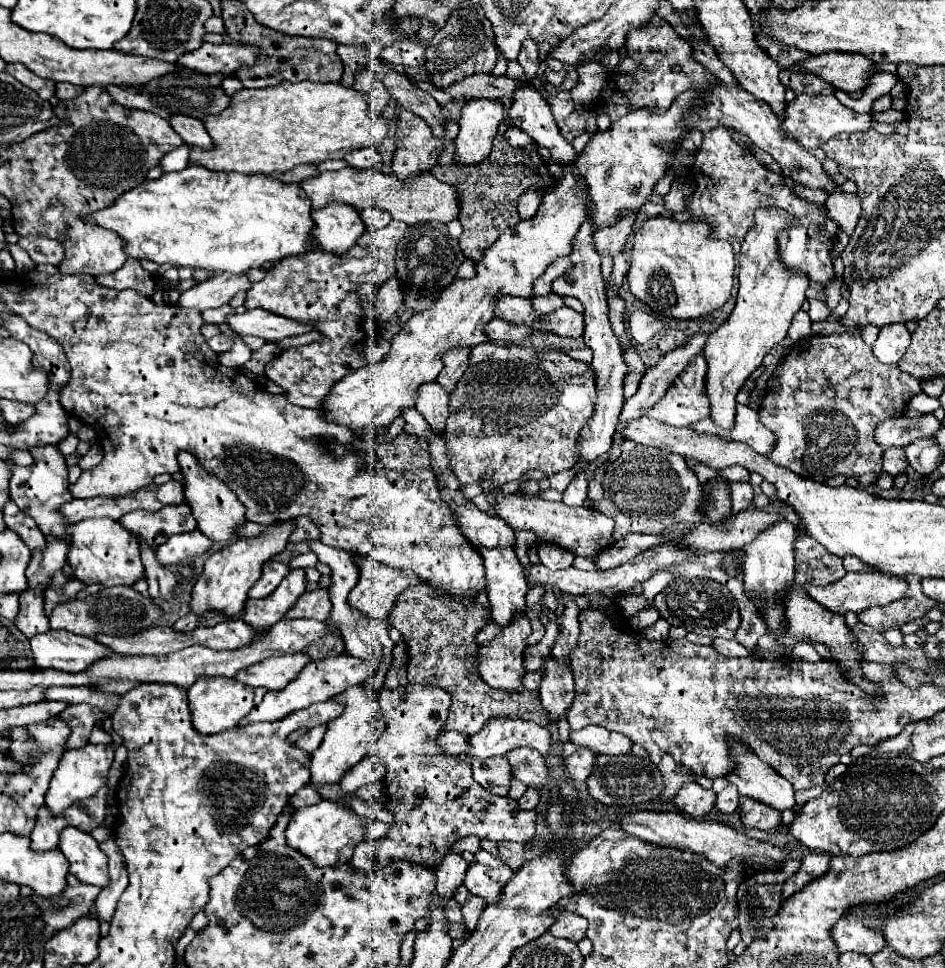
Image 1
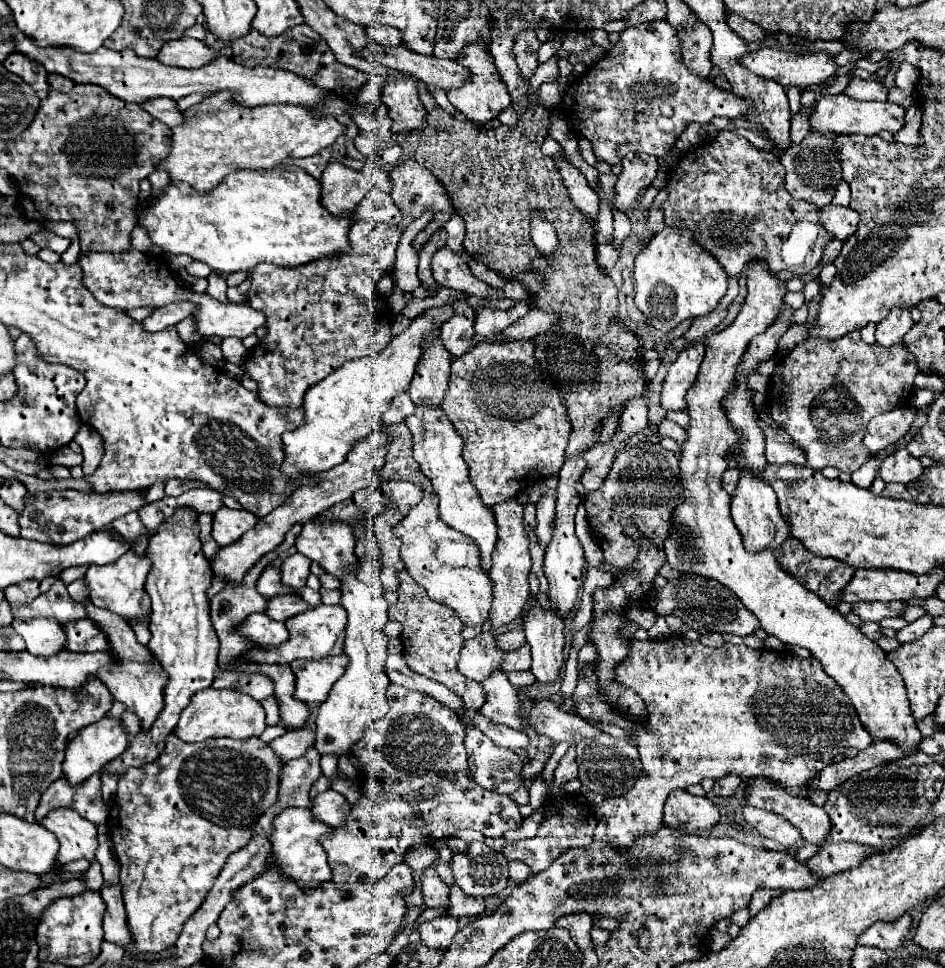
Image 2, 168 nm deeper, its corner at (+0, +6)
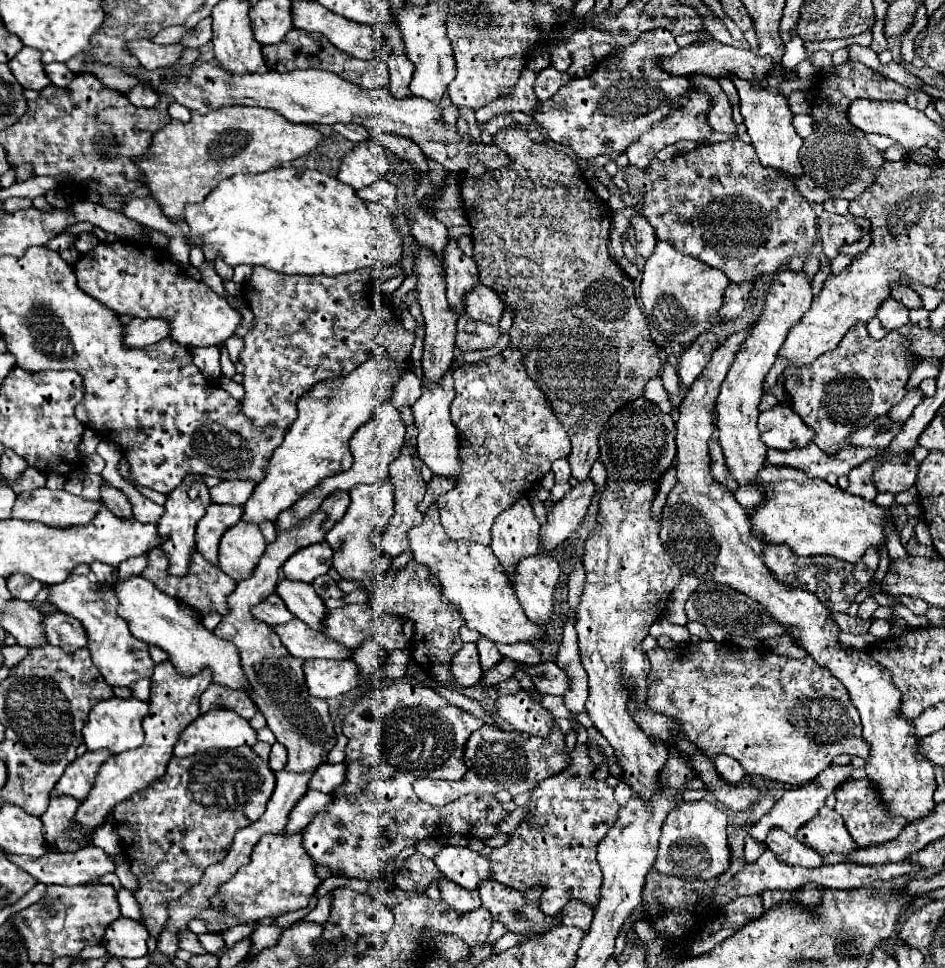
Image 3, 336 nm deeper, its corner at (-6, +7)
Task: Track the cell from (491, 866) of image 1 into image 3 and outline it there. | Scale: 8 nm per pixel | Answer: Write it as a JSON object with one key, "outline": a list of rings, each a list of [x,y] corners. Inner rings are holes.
{"outline":[[[443,846],[433,862],[447,880],[467,890],[475,890],[479,882],[491,880],[491,860],[467,846]]]}

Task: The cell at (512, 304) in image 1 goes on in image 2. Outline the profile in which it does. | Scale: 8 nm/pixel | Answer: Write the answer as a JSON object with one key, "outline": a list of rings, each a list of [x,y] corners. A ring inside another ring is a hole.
{"outline":[[[441,247],[433,255],[431,273],[433,273],[433,279],[441,287],[449,287],[449,289],[455,289],[455,291],[465,291],[469,295],[489,297],[489,299],[503,297],[503,291],[493,289],[487,283],[473,277],[469,267],[463,263],[463,259],[457,253],[453,253],[449,247]]]}

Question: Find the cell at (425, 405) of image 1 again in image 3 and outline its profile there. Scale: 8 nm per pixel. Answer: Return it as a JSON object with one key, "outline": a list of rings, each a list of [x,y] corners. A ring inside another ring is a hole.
{"outline":[[[419,248],[417,260],[415,260],[415,274],[417,274],[417,292],[419,292],[419,304],[425,318],[425,346],[423,346],[423,382],[439,382],[443,374],[451,368],[455,360],[455,324],[457,316],[451,312],[447,298],[445,298],[445,282],[443,282],[443,268],[435,254],[431,254],[427,248]]]}

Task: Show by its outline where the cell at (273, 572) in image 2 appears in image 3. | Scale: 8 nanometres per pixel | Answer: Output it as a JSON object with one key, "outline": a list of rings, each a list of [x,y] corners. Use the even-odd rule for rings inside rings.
{"outline":[[[285,578],[277,584],[275,594],[279,594],[283,598],[287,608],[299,620],[303,620],[313,630],[321,630],[321,620],[323,620],[327,608],[323,606],[321,596],[317,596],[317,592],[313,590],[311,584],[295,582],[295,580]]]}

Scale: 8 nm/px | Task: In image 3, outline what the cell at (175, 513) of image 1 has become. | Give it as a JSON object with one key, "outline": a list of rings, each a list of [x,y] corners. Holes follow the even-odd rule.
{"outline":[[[239,480],[239,482],[219,482],[217,486],[213,486],[209,490],[211,494],[211,502],[213,504],[243,504],[247,502],[247,498],[251,496],[255,488],[255,482],[245,482],[245,480]]]}

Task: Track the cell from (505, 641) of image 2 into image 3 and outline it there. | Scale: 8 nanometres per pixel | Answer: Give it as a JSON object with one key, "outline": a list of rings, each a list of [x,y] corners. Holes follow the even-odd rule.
{"outline":[[[519,642],[519,644],[497,644],[497,650],[505,656],[505,658],[511,658],[519,664],[525,664],[525,666],[537,666],[541,662],[541,654],[539,650],[535,650],[529,642]]]}

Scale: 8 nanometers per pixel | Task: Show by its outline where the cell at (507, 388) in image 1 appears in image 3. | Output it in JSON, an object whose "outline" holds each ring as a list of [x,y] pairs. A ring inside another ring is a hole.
{"outline":[[[507,346],[499,354],[481,362],[457,366],[453,380],[455,400],[451,404],[451,420],[459,434],[459,456],[463,458],[463,466],[455,488],[437,498],[437,508],[441,514],[441,524],[451,540],[489,544],[495,518],[507,510],[511,502],[527,496],[535,488],[535,482],[539,482],[551,470],[555,460],[569,456],[569,434],[559,422],[557,414],[553,414],[551,402],[543,398],[541,390],[527,376],[523,356],[513,346]]]}

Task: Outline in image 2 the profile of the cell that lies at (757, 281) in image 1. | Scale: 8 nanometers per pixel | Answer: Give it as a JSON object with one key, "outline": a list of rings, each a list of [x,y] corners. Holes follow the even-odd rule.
{"outline":[[[751,263],[747,267],[747,291],[745,305],[737,319],[721,333],[707,337],[707,353],[699,367],[699,375],[685,395],[689,425],[685,427],[687,439],[681,445],[679,459],[679,481],[685,491],[683,503],[673,509],[671,531],[663,543],[667,563],[679,573],[703,575],[729,587],[759,619],[763,631],[777,637],[781,643],[811,651],[823,671],[831,675],[851,699],[863,727],[871,733],[873,743],[891,741],[905,755],[915,755],[919,753],[917,745],[921,741],[921,733],[909,711],[903,679],[893,663],[889,663],[887,655],[837,609],[829,607],[823,599],[805,589],[797,579],[785,575],[785,571],[777,567],[777,559],[771,549],[765,547],[755,553],[747,551],[743,547],[743,537],[731,519],[731,495],[723,491],[721,475],[729,467],[737,435],[731,427],[727,427],[729,423],[725,419],[721,399],[733,391],[733,381],[739,371],[737,365],[741,355],[747,351],[749,341],[773,323],[787,293],[785,281],[779,281],[765,267],[765,263]]]}

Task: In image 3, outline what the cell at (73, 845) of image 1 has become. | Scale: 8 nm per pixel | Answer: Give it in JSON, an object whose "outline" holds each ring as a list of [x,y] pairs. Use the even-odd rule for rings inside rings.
{"outline":[[[71,796],[53,798],[47,812],[41,816],[43,822],[43,836],[45,840],[57,850],[73,854],[91,842],[93,832],[85,832],[75,824],[79,802]]]}

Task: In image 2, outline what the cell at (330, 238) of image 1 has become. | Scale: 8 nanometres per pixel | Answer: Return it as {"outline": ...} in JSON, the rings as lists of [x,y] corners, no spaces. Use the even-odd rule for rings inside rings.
{"outline":[[[329,163],[321,177],[323,203],[335,215],[355,217],[357,203],[371,189],[365,173],[345,167],[343,163]]]}

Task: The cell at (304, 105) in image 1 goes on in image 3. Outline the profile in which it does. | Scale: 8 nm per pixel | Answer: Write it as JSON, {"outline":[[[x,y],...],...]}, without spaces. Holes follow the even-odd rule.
{"outline":[[[231,106],[231,108],[221,108],[221,110],[215,110],[215,112],[209,112],[209,114],[205,114],[205,116],[199,114],[199,112],[191,112],[191,120],[189,120],[187,124],[183,124],[183,122],[179,122],[179,120],[171,120],[165,128],[161,128],[161,130],[153,136],[151,148],[149,148],[143,156],[135,158],[135,162],[137,162],[137,166],[141,168],[141,172],[145,174],[143,182],[151,188],[151,196],[161,204],[161,210],[163,210],[167,216],[171,216],[173,220],[179,220],[179,222],[181,222],[181,220],[183,220],[183,204],[203,202],[203,198],[205,198],[221,180],[227,180],[227,178],[231,178],[233,174],[261,174],[261,172],[267,172],[267,170],[271,170],[271,168],[275,168],[275,166],[281,166],[283,162],[301,158],[301,156],[305,156],[307,152],[311,152],[311,150],[319,144],[319,138],[323,138],[323,136],[321,136],[319,130],[315,130],[313,126],[309,126],[309,124],[293,124],[293,122],[287,122],[287,118],[281,118],[281,114],[275,114],[275,110],[247,108],[247,106]]]}

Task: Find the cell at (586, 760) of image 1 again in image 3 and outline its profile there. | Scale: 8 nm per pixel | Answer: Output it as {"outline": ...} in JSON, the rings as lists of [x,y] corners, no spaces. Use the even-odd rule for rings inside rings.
{"outline":[[[577,744],[575,750],[571,752],[571,764],[567,766],[567,770],[543,780],[533,790],[531,802],[525,806],[529,810],[529,820],[523,820],[523,824],[519,824],[519,828],[511,832],[509,842],[501,848],[495,848],[489,856],[493,880],[521,892],[537,884],[543,886],[545,892],[541,896],[541,910],[547,916],[559,912],[573,898],[587,902],[591,906],[597,906],[599,902],[601,870],[595,860],[595,852],[597,852],[599,840],[607,834],[607,830],[618,818],[619,804],[614,798],[613,788],[605,781],[593,780],[595,770],[596,766],[589,758],[587,746]]]}

